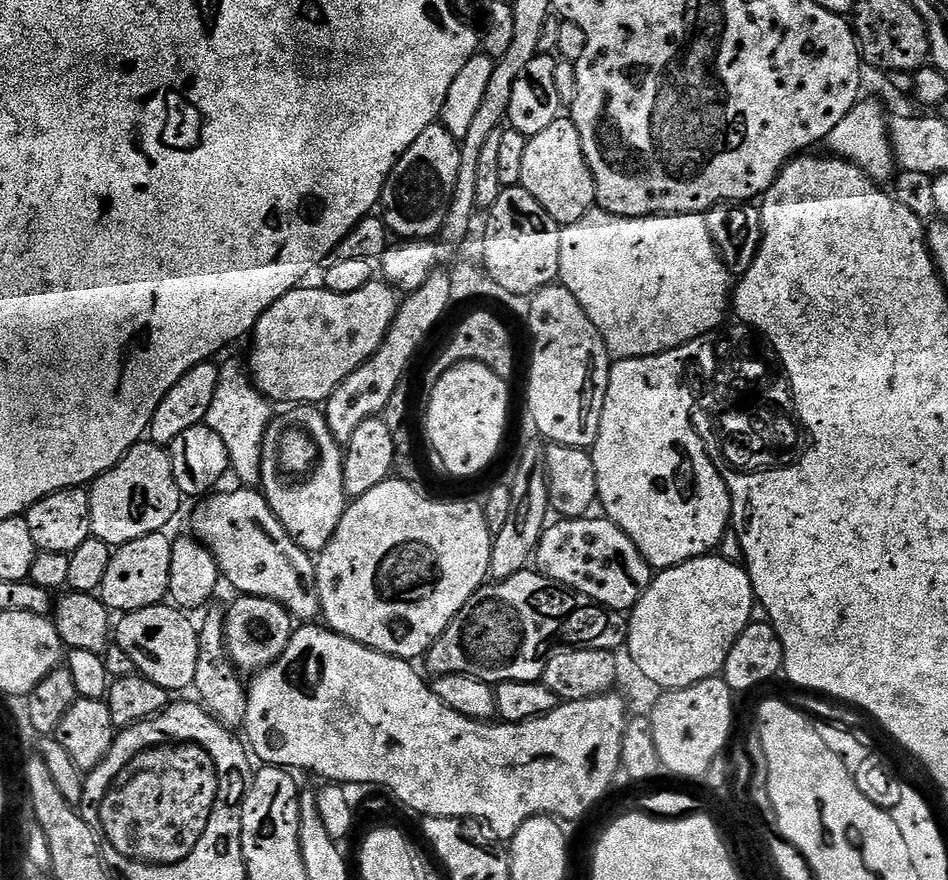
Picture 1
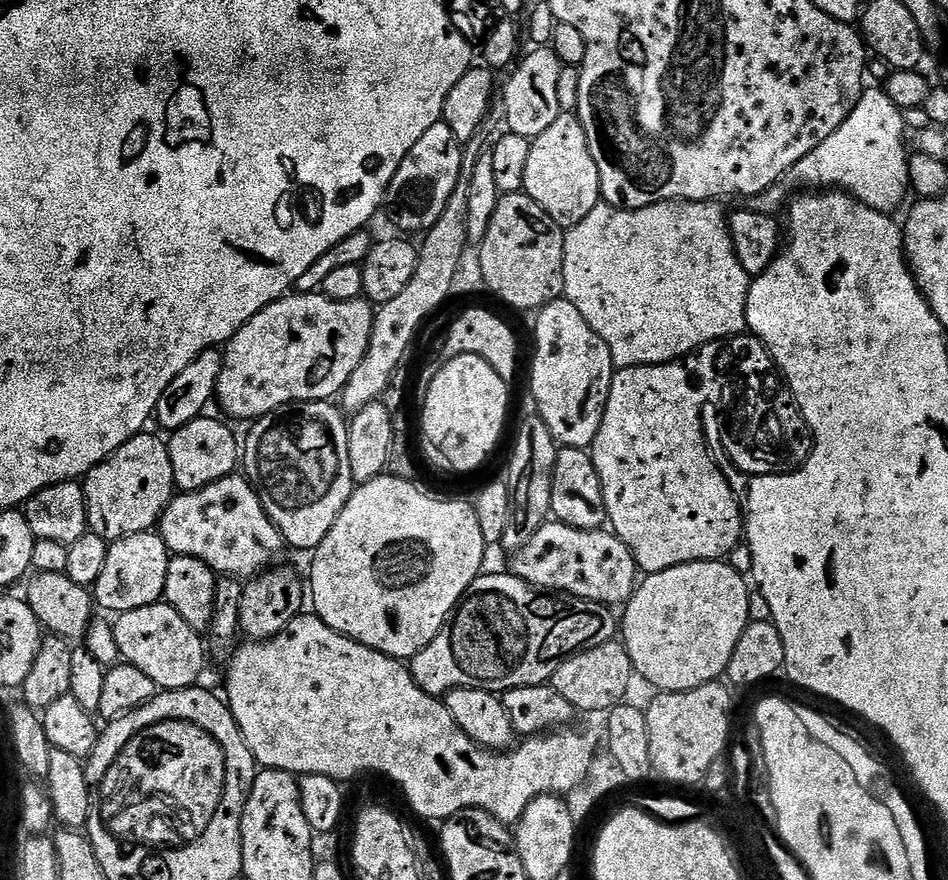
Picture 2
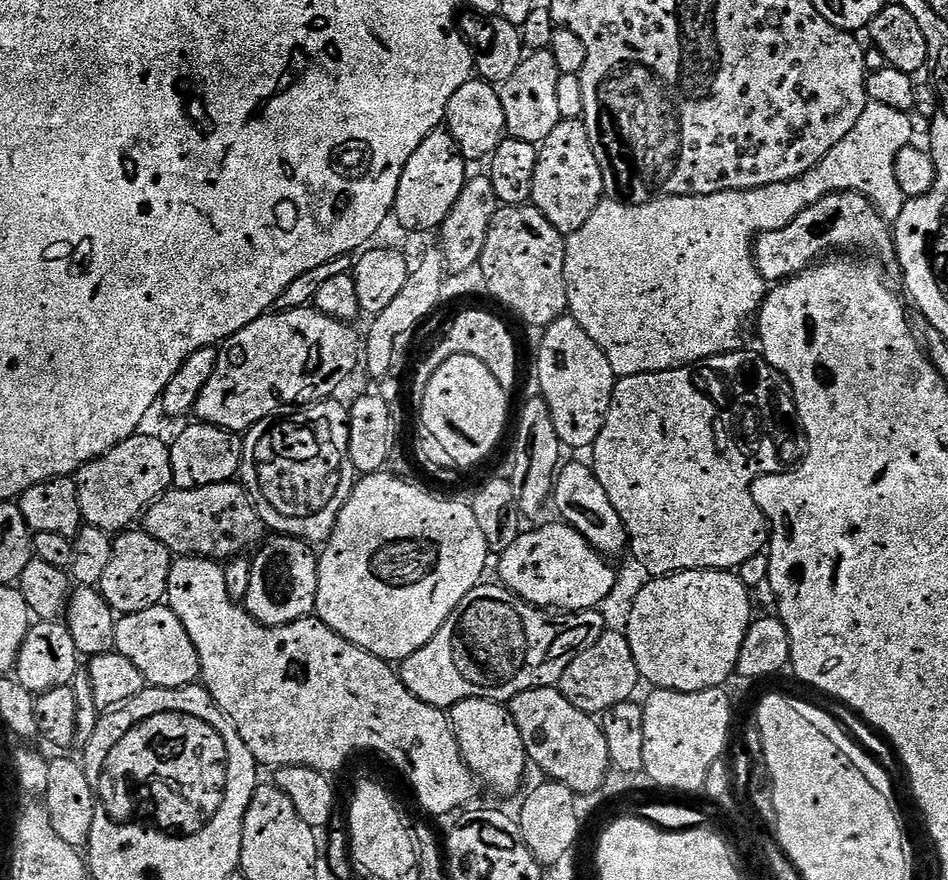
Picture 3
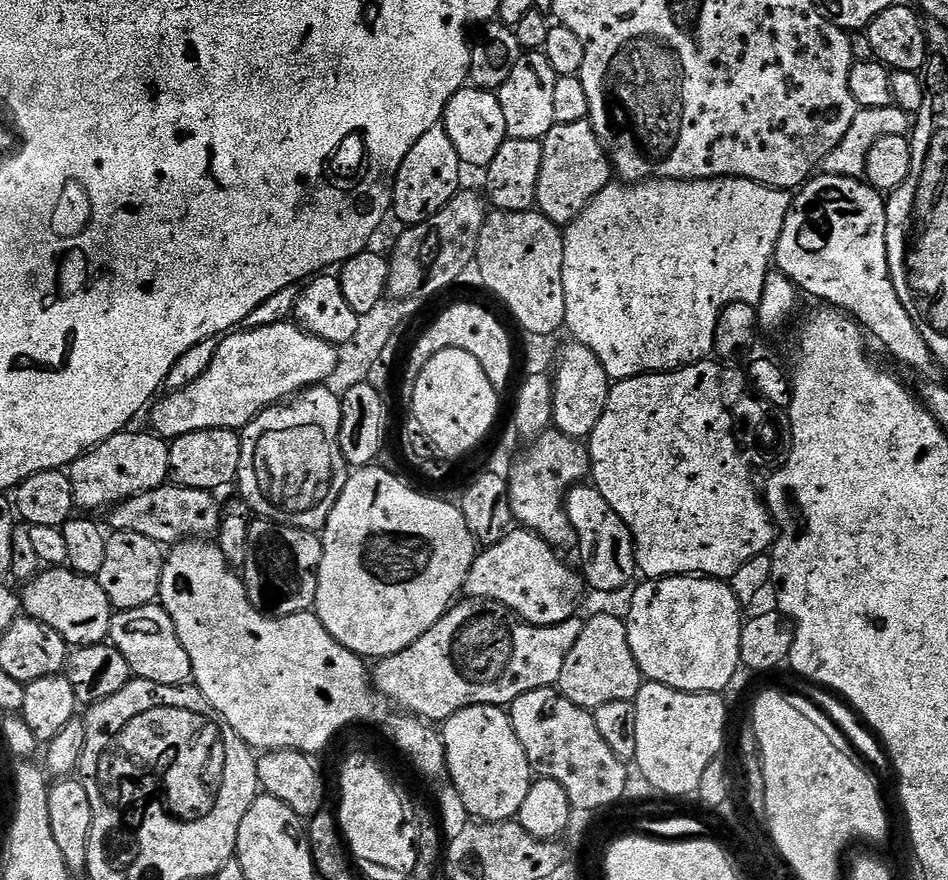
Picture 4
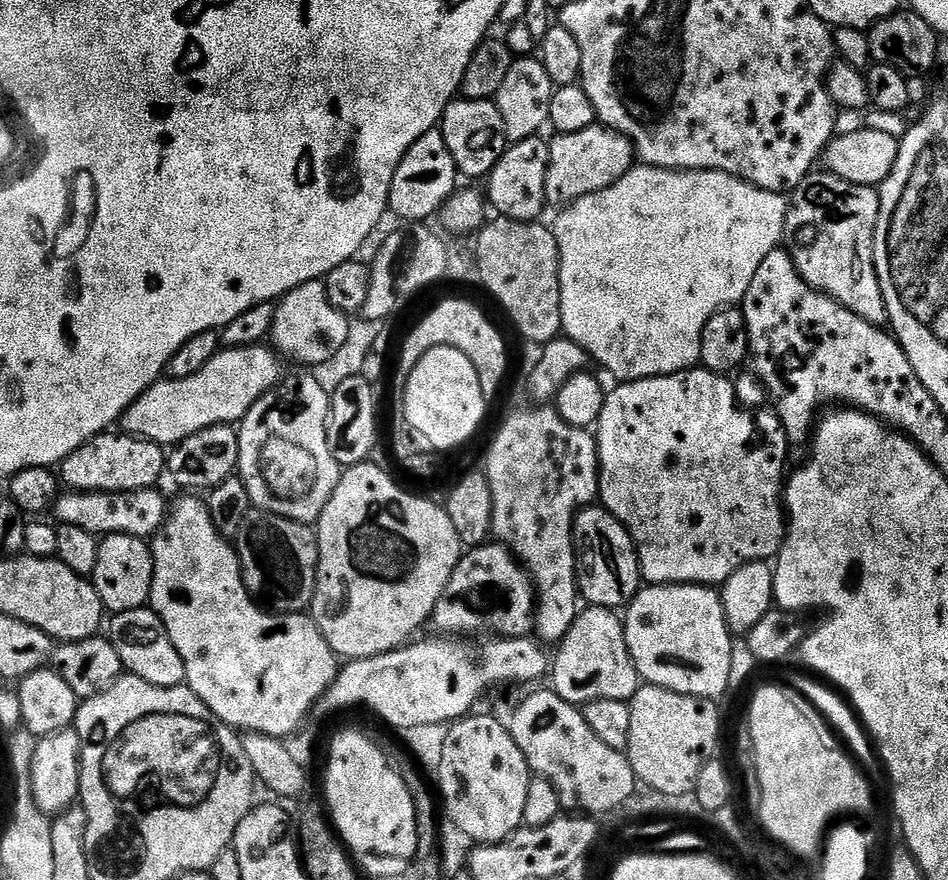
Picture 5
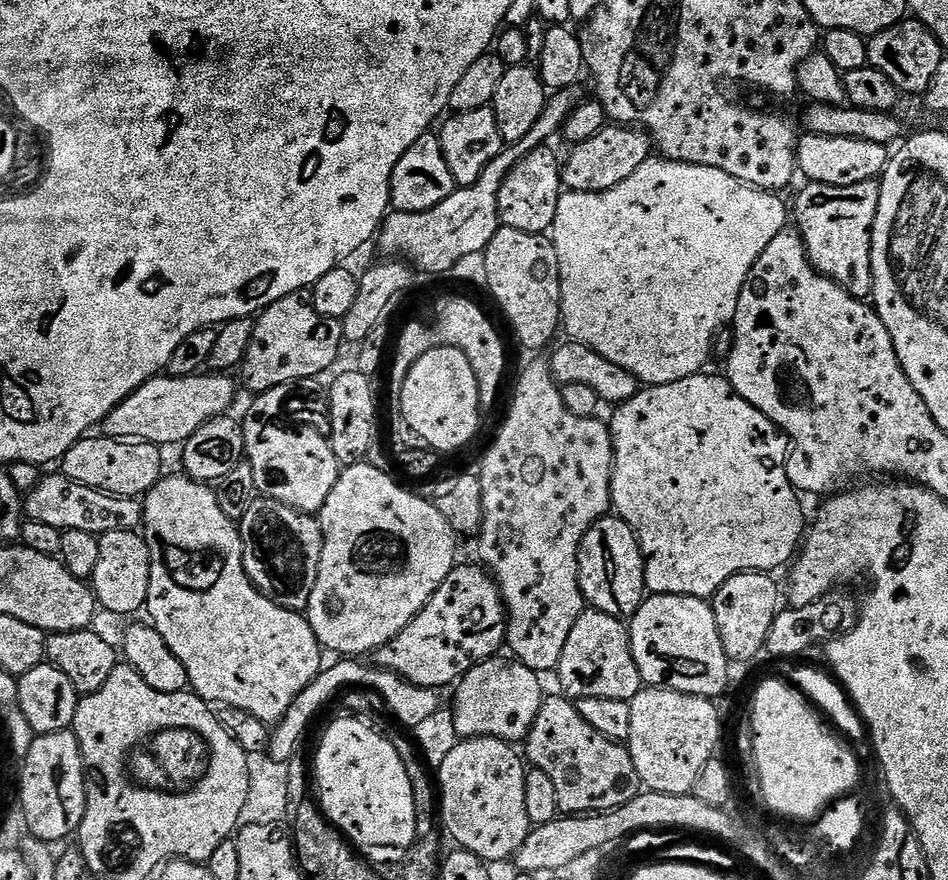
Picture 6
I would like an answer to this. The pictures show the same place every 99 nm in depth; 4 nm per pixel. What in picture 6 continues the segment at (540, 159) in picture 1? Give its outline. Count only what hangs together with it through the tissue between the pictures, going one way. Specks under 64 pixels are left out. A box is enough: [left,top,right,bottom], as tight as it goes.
[562,126,654,192]

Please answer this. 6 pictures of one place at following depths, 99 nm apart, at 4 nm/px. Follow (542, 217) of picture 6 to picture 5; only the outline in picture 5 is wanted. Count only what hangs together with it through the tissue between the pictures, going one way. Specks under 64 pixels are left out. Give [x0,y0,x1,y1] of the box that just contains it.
[486,134,550,224]

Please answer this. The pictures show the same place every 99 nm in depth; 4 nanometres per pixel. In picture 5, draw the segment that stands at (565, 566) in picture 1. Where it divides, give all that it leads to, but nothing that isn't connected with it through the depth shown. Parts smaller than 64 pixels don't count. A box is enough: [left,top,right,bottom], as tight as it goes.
[430,542,536,638]

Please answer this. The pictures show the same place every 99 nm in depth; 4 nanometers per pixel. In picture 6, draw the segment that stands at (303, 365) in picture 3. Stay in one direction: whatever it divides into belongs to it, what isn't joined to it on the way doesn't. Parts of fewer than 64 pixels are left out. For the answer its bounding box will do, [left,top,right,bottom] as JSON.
[103,374,236,445]

